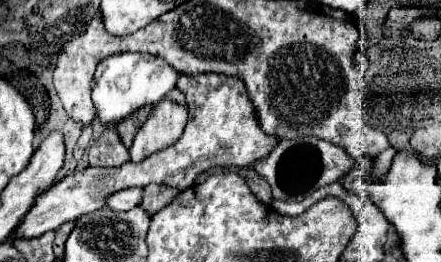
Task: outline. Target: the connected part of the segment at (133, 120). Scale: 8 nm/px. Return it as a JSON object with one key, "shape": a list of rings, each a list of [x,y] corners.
{"shape":[[[144,106],[144,108],[136,110],[134,114],[130,114],[128,118],[124,118],[124,120],[120,120],[120,122],[116,124],[116,132],[120,134],[120,140],[122,140],[122,144],[124,144],[126,148],[132,146],[134,132],[142,126],[142,122],[148,118],[150,112],[152,112],[152,106]]]}

